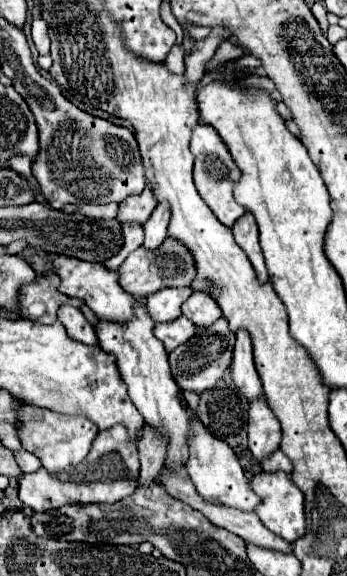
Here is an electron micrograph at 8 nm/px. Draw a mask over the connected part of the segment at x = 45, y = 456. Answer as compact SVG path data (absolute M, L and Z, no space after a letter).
M20 404L20 440L24 450L36 454L42 462L42 466L58 476L68 480L68 476L72 474L72 470L84 462L84 458L88 456L94 438L98 436L98 428L94 422L90 422L86 416L60 416L54 414L46 408L38 408L38 406L28 406L28 404Z

